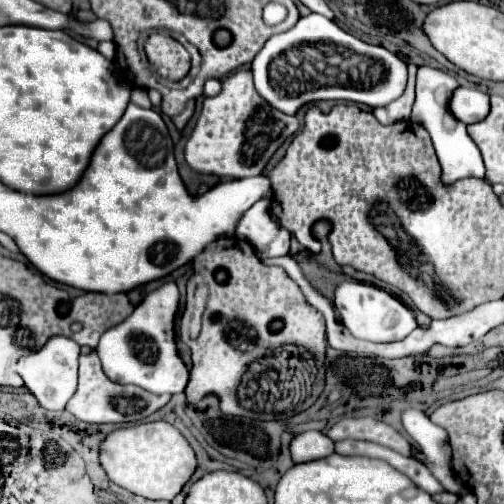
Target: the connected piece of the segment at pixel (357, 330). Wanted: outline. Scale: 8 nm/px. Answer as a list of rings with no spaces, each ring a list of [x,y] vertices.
[[[351,280],[341,282],[339,288],[335,290],[333,302],[341,316],[341,322],[355,338],[361,338],[361,340],[395,342],[395,340],[403,340],[409,332],[417,328],[413,312],[403,302],[399,302],[397,298],[393,298],[381,288],[375,288],[363,282],[351,282]]]

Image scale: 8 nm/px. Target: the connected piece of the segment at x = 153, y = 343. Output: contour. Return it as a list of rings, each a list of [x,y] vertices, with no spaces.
[[[167,282],[151,292],[129,318],[109,328],[97,346],[103,372],[117,384],[135,384],[153,394],[179,394],[185,390],[189,370],[183,364],[175,344],[175,314],[179,310],[179,290]]]

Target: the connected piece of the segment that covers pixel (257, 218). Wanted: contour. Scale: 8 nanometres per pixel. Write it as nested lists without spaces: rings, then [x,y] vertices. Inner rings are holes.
[[[259,200],[241,216],[235,236],[247,240],[259,258],[289,254],[291,234],[271,214],[269,200]]]

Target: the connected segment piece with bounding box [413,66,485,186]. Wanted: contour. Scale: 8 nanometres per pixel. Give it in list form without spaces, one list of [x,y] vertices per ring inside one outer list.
[[[421,66],[417,70],[417,96],[415,96],[413,122],[419,122],[421,126],[425,126],[425,130],[431,134],[437,158],[439,158],[441,168],[443,168],[441,180],[447,186],[457,182],[457,180],[471,178],[471,176],[485,178],[485,166],[483,166],[481,152],[479,152],[477,144],[467,134],[467,126],[461,120],[457,120],[449,110],[449,100],[451,100],[451,94],[457,86],[459,86],[459,82],[443,70],[437,70],[431,66]]]

